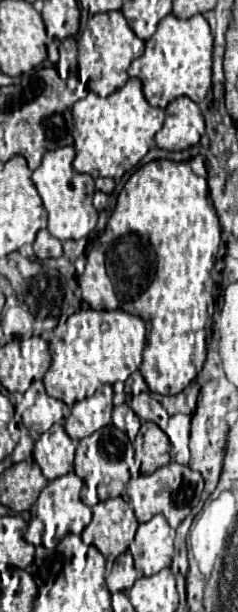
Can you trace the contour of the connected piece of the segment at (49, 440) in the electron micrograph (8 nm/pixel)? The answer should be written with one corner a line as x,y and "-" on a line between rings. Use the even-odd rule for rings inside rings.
55,423
49,431
45,431
33,449
33,459
41,467
43,475
51,481
61,475
73,471
73,455
77,443
65,433
61,423

